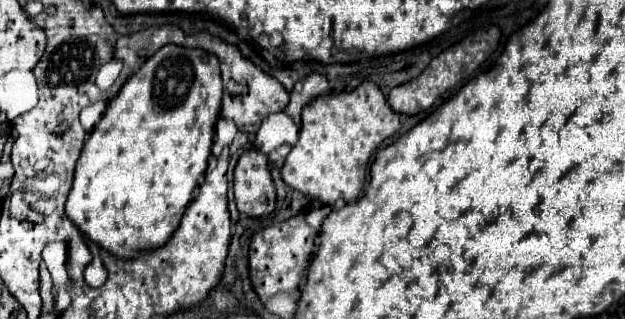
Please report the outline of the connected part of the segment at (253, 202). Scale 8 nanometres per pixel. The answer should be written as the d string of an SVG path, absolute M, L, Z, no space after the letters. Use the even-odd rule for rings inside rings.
M245 151L235 167L235 201L241 215L261 217L275 209L275 187L269 173L269 159L263 151Z

